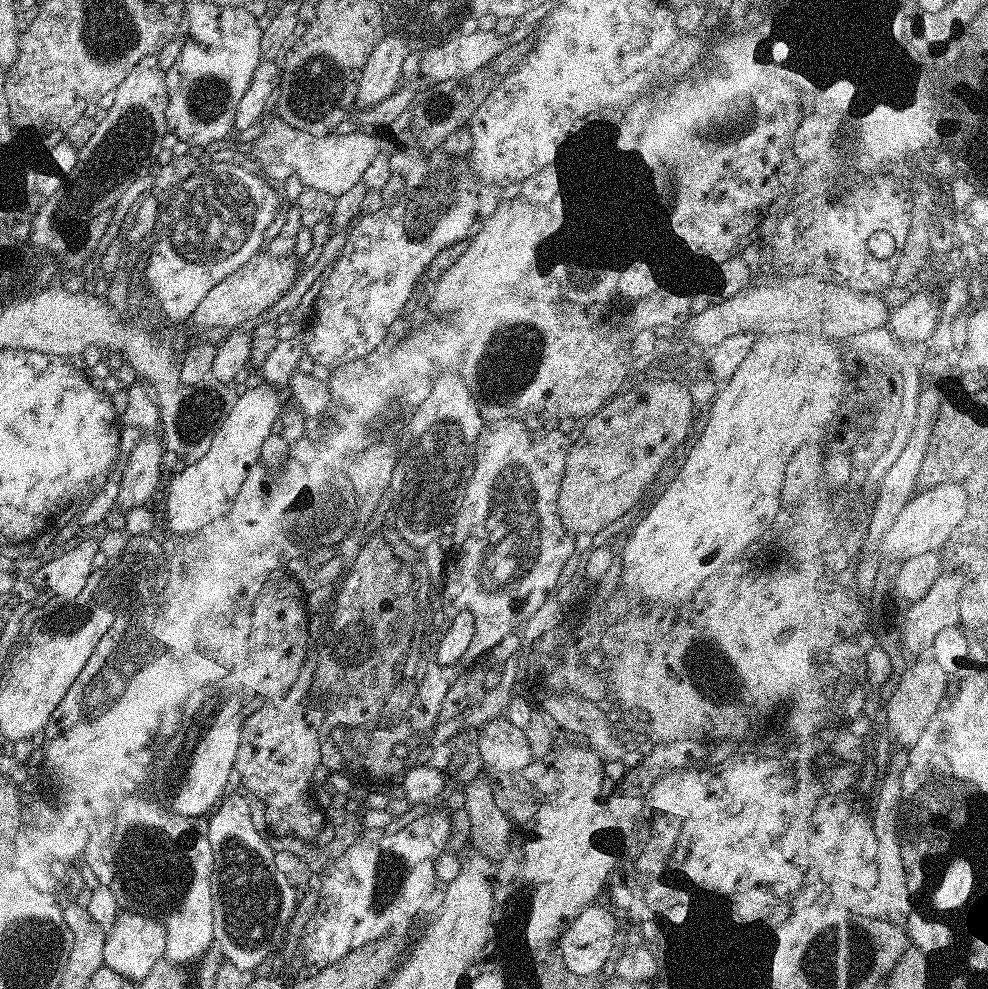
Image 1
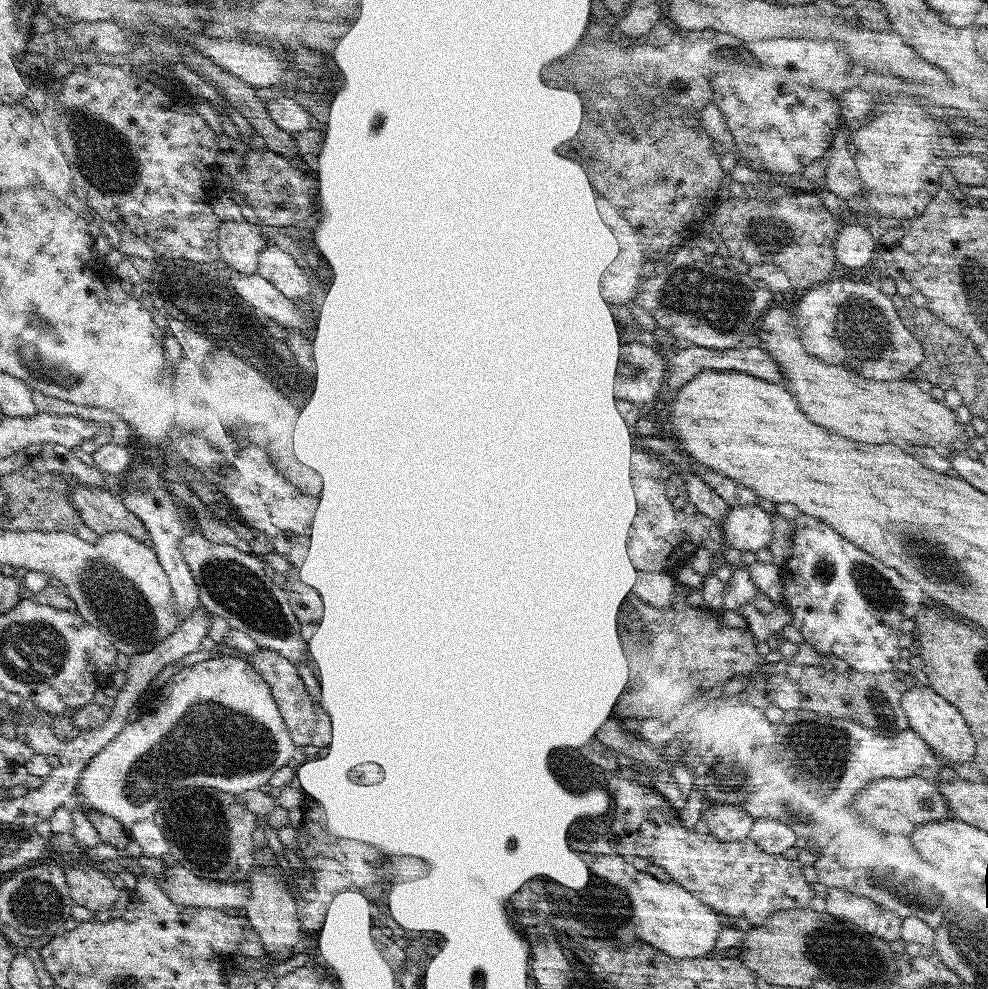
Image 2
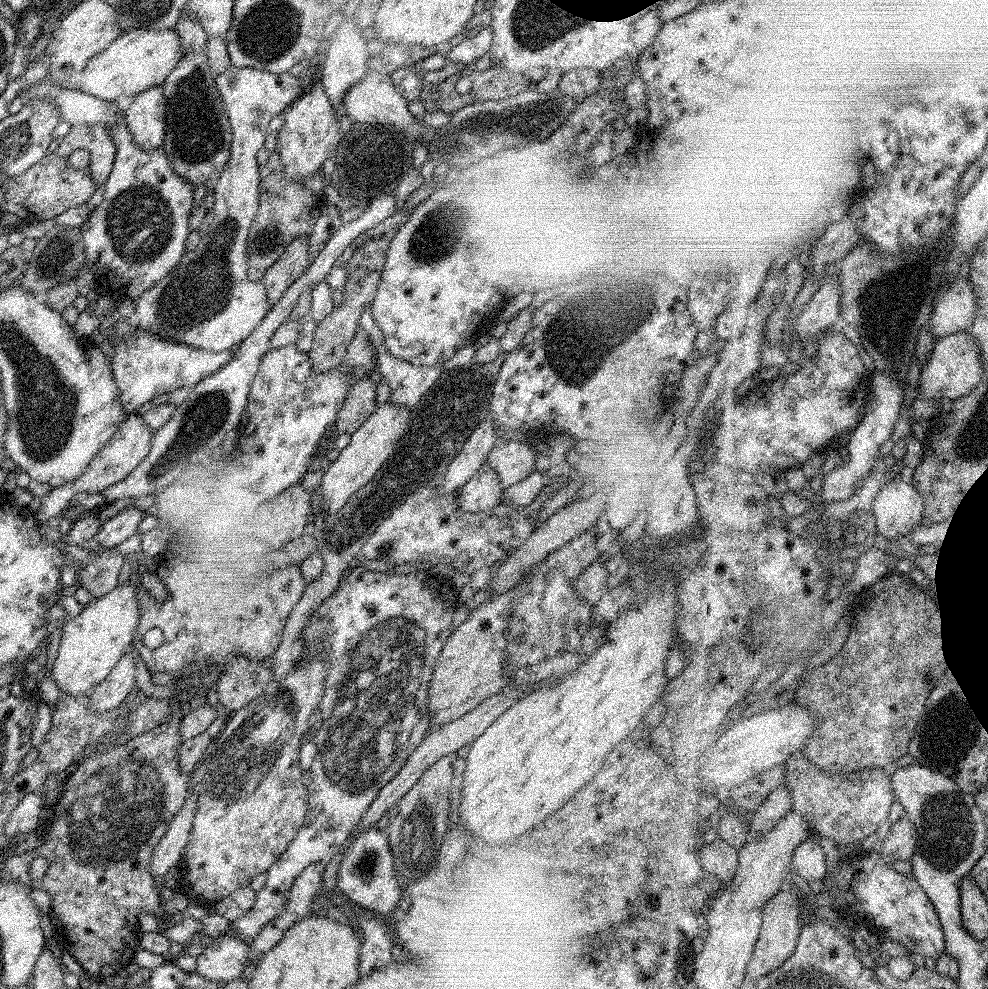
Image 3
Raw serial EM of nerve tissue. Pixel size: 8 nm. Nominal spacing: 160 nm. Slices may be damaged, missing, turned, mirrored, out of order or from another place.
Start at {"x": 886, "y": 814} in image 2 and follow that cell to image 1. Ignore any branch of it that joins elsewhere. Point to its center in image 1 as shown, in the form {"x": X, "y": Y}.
{"x": 134, "y": 942}

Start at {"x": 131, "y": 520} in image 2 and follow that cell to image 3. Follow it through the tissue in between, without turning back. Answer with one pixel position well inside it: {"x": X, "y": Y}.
{"x": 296, "y": 258}

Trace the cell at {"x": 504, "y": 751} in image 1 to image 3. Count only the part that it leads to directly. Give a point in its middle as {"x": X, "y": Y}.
{"x": 366, "y": 874}

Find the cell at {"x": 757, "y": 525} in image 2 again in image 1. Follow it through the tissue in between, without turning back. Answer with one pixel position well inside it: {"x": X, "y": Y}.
{"x": 421, "y": 783}

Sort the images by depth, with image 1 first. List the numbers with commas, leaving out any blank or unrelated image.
1, 3, 2

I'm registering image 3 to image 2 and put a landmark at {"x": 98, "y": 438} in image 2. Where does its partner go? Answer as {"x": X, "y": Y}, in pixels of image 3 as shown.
{"x": 347, "y": 286}

